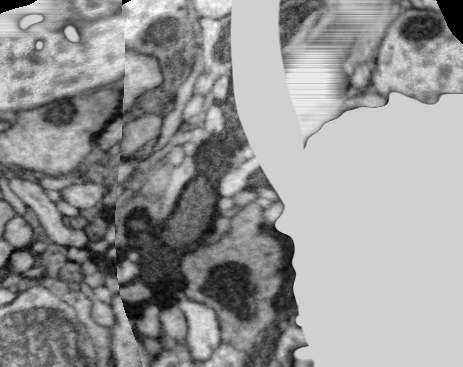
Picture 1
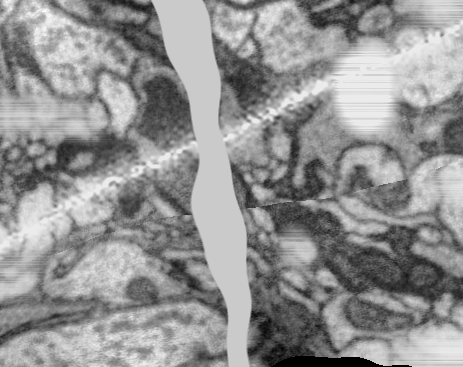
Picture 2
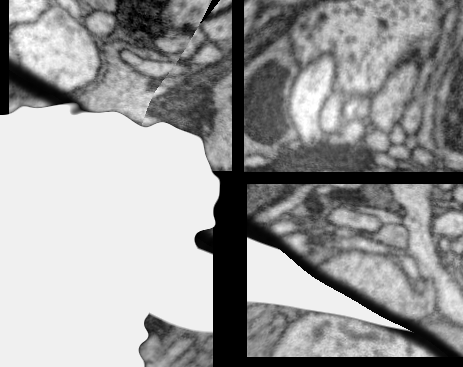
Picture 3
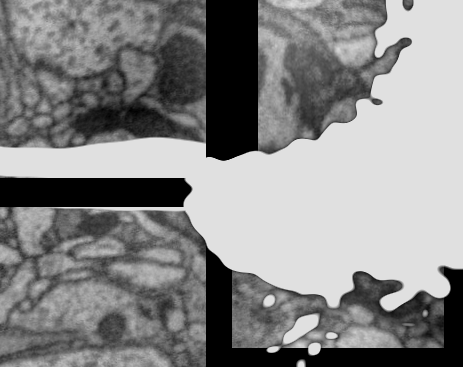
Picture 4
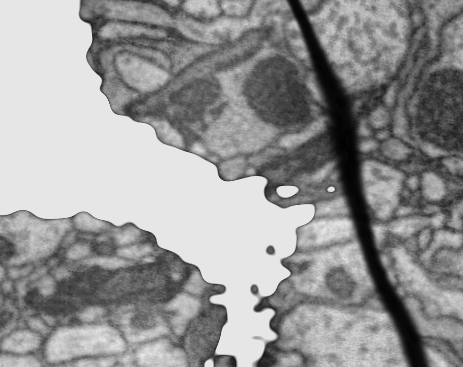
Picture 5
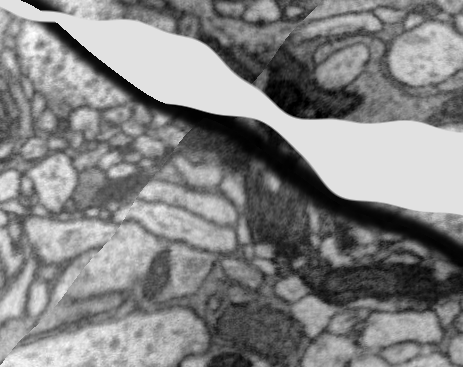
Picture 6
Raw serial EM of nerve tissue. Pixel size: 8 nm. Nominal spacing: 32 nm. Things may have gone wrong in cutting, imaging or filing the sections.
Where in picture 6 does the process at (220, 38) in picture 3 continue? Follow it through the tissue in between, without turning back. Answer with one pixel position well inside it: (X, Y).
(228, 7)

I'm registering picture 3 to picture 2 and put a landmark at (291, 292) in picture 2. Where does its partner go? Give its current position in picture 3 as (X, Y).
(185, 359)

